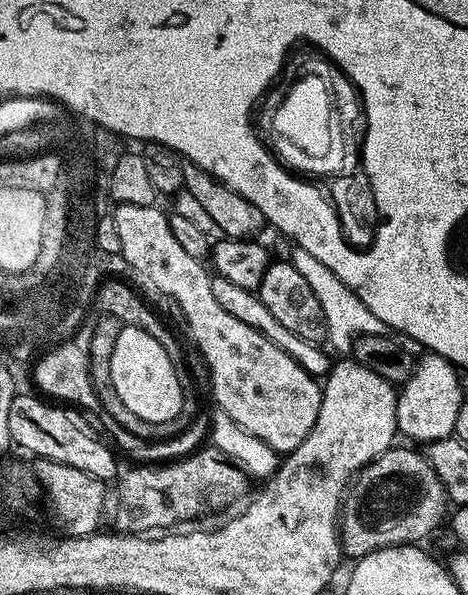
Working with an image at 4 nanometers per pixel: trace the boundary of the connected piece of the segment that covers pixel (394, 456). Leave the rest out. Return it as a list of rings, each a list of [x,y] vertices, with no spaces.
[[[395,444],[385,450],[376,460],[369,462],[355,477],[352,489],[345,499],[340,515],[340,537],[345,557],[357,560],[389,546],[409,546],[421,543],[438,525],[445,523],[448,518],[448,499],[446,489],[436,476],[432,464],[428,464],[425,453],[418,454],[409,445]]]

